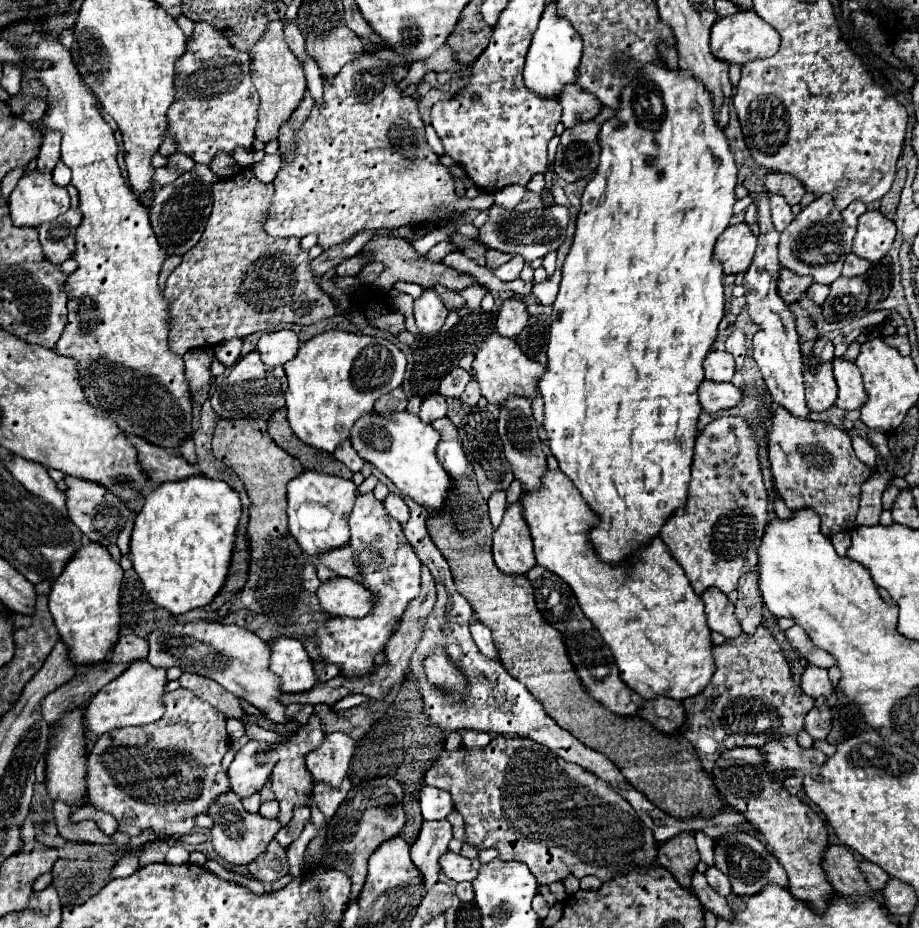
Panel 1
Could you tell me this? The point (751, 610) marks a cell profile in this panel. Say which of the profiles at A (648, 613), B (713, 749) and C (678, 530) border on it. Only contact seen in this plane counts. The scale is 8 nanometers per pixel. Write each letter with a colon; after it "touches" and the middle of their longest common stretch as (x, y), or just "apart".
A: apart
B: touches (752, 633)
C: touches (742, 575)

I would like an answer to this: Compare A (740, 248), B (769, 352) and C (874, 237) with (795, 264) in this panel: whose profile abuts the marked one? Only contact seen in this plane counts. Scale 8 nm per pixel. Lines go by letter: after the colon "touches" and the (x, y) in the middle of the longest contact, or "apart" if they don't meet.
A: apart
B: touches (778, 250)
C: touches (852, 239)

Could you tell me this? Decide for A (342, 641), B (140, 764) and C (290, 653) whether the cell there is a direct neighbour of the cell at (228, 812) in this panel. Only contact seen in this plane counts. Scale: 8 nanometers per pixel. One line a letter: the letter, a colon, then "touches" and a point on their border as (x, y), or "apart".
A: apart
B: touches (216, 800)
C: apart

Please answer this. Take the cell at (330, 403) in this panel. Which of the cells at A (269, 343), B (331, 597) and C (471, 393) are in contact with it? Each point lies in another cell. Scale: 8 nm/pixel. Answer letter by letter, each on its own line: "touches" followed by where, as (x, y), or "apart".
A: touches (295, 355)
B: apart
C: apart

